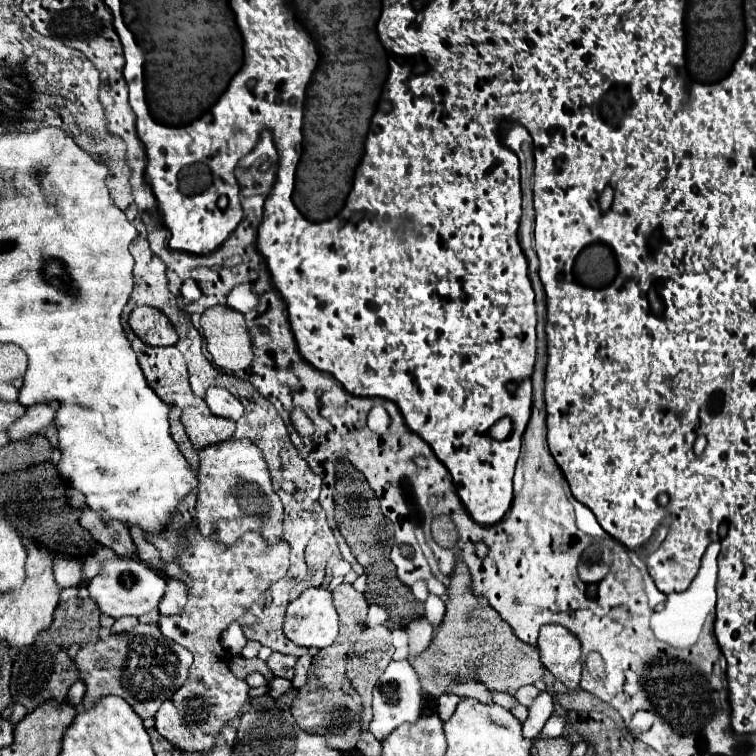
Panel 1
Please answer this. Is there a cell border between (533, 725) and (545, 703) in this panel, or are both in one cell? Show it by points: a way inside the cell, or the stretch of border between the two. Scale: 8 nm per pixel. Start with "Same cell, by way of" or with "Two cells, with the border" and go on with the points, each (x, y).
Same cell, by way of (539, 714)

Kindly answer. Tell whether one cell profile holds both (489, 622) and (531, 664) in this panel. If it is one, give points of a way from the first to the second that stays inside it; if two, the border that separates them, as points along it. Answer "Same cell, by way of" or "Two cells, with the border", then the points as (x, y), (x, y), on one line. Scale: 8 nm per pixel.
Same cell, by way of (509, 645)

